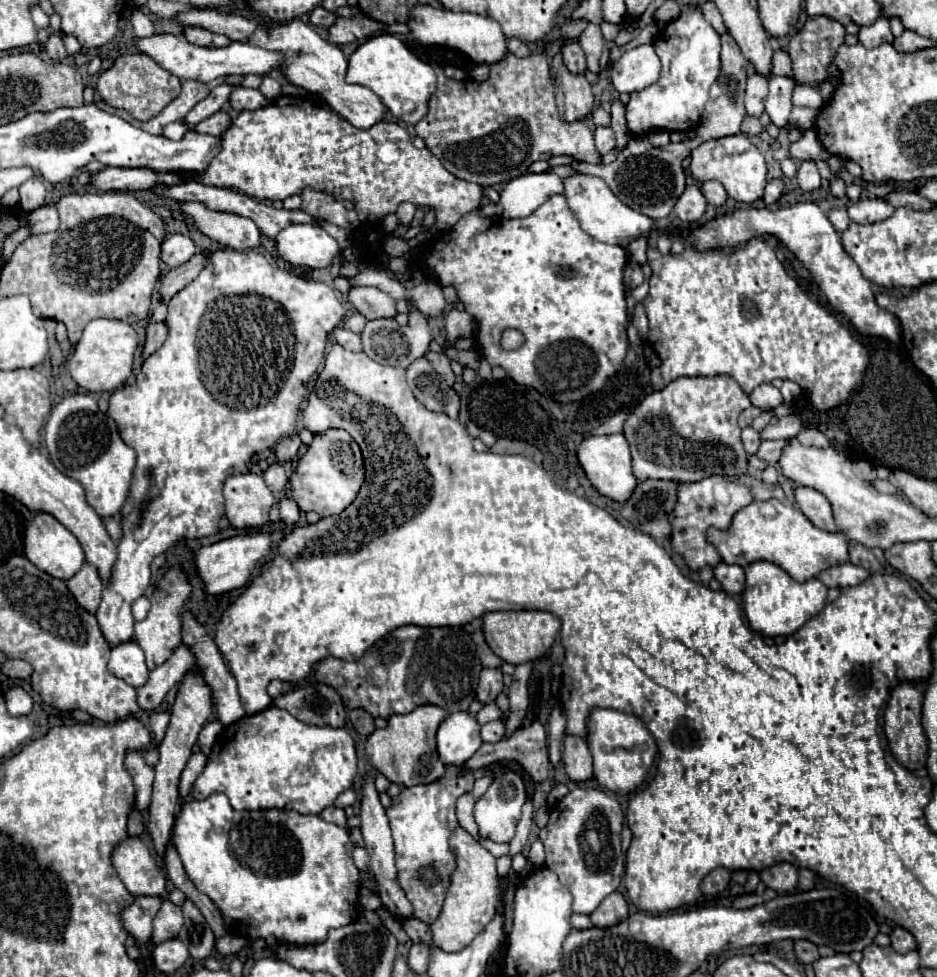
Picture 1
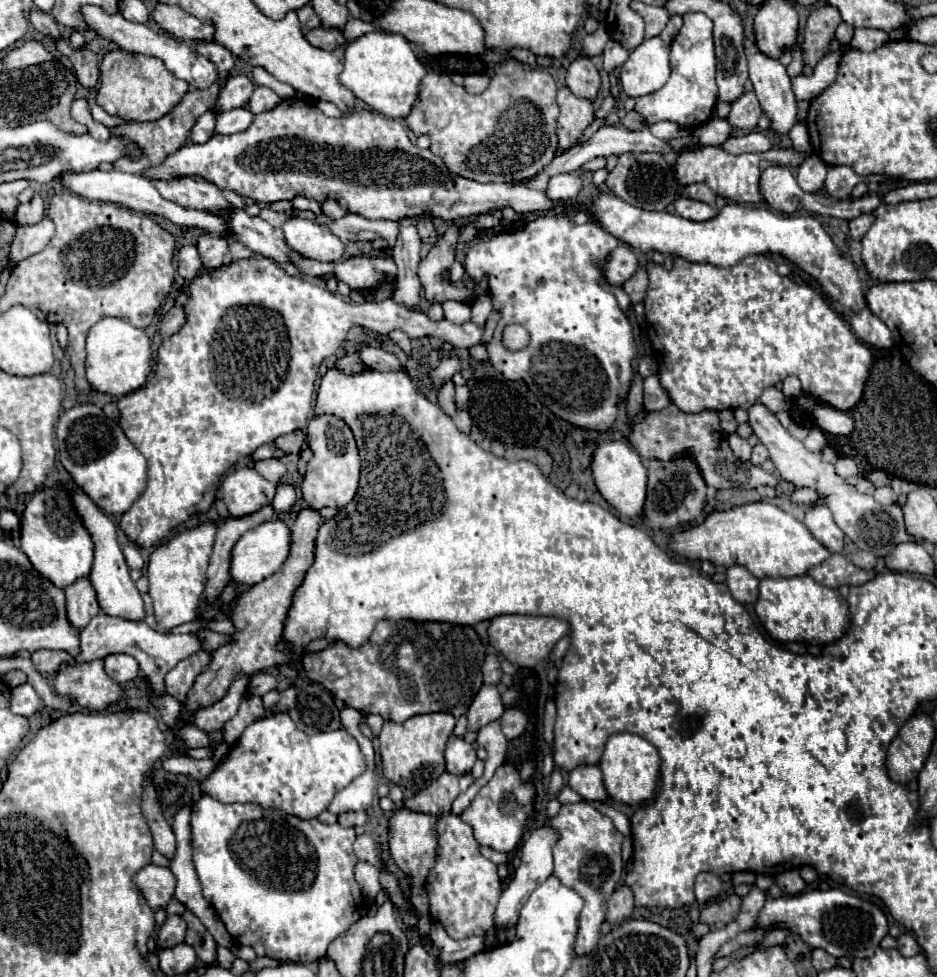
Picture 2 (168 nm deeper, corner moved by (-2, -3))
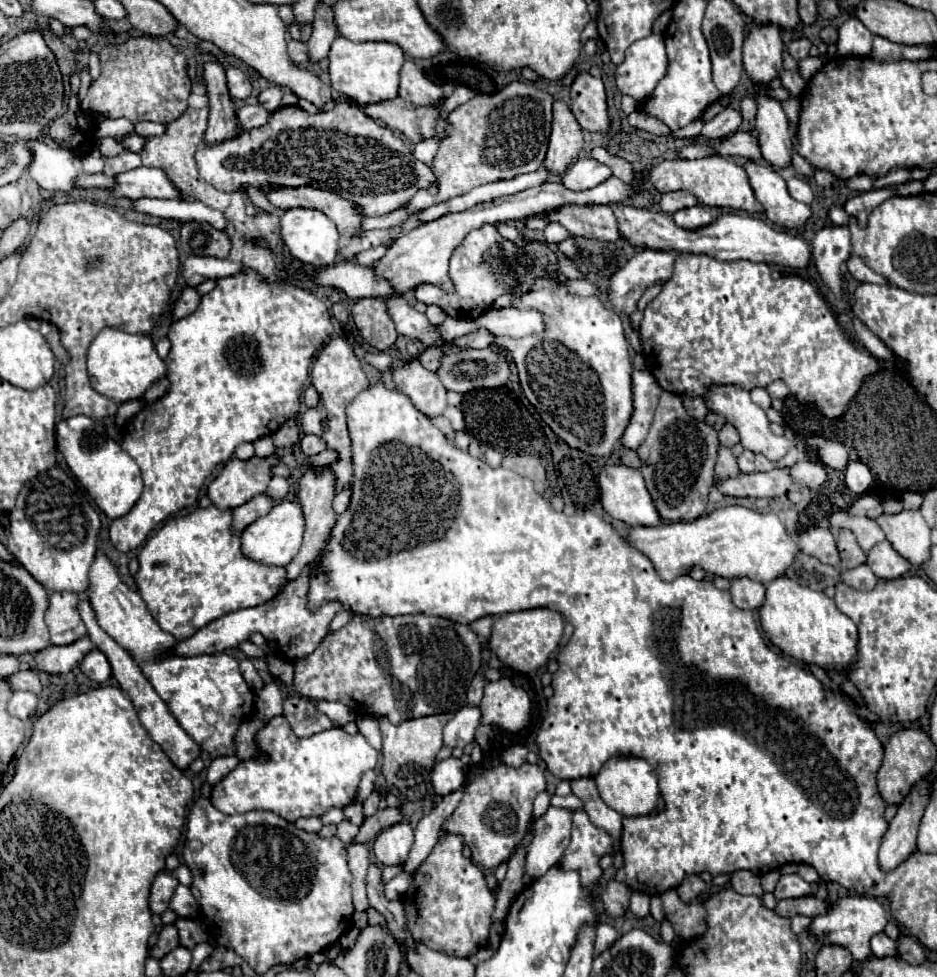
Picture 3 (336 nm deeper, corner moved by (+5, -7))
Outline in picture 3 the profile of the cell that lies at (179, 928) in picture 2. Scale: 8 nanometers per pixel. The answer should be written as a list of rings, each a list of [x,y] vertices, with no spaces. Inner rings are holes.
[[[165,925],[165,927],[161,929],[161,933],[159,933],[159,939],[157,939],[155,947],[151,949],[151,957],[161,959],[161,957],[165,957],[169,951],[173,951],[177,945],[179,945],[179,935],[177,935],[175,925]]]

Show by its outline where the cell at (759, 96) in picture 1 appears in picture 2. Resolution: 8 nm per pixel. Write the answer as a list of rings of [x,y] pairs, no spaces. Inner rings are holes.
[[[754,91],[744,93],[732,103],[732,111],[728,113],[728,123],[734,129],[754,129],[758,125],[758,117],[762,115],[760,103],[754,95]]]

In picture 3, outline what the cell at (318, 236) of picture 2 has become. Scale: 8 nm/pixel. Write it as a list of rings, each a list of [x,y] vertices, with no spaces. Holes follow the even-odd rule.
[[[289,209],[281,215],[281,239],[285,243],[285,249],[299,261],[313,265],[313,267],[325,267],[333,265],[337,259],[337,241],[339,233],[329,221],[327,215],[323,215],[317,209]]]

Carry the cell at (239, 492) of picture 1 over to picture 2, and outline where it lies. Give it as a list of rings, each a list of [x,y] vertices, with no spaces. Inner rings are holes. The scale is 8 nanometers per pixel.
[[[240,467],[224,477],[224,503],[232,517],[242,517],[272,503],[276,483],[264,479],[252,467]]]

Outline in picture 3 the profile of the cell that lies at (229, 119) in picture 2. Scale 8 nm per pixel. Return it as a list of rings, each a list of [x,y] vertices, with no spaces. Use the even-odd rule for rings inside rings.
[[[243,105],[243,107],[235,109],[235,117],[239,119],[239,127],[247,129],[247,131],[253,127],[261,127],[269,115],[271,113],[261,109],[259,105]]]

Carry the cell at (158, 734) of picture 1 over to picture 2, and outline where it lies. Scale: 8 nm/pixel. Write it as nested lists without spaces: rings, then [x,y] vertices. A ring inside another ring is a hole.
[[[98,613],[82,631],[80,631],[80,653],[78,655],[70,655],[66,651],[50,651],[50,649],[40,649],[36,653],[32,653],[32,663],[34,667],[42,673],[42,675],[56,675],[60,665],[72,665],[72,663],[88,663],[88,661],[96,661],[102,659],[106,655],[112,653],[126,653],[132,655],[142,673],[150,679],[152,689],[162,695],[164,693],[164,675],[178,665],[178,661],[198,653],[202,649],[202,639],[194,633],[184,633],[184,635],[174,635],[174,633],[158,633],[154,629],[150,629],[144,621],[128,621],[128,619],[120,619],[120,617],[110,617],[104,613]]]

